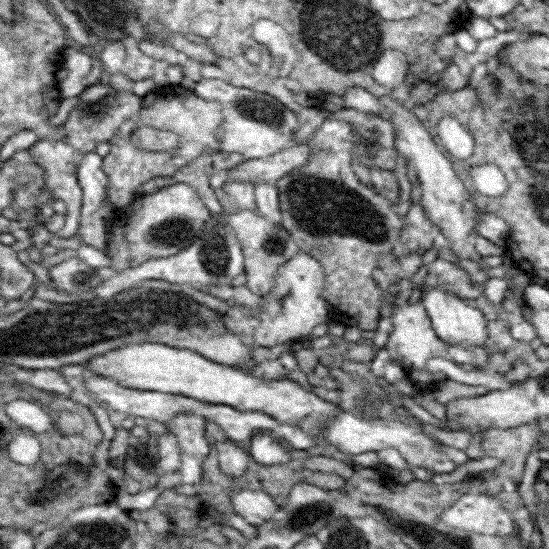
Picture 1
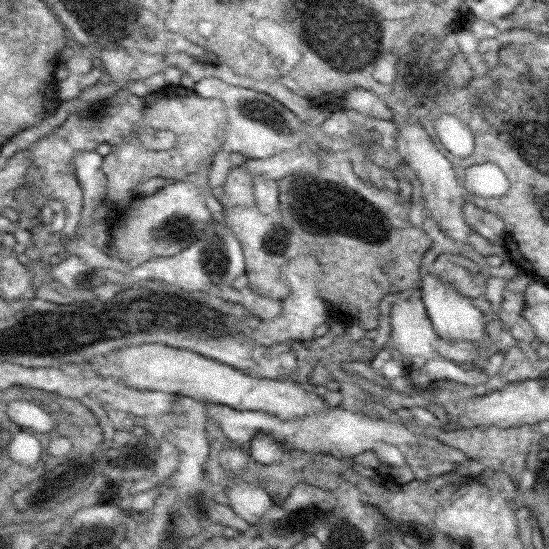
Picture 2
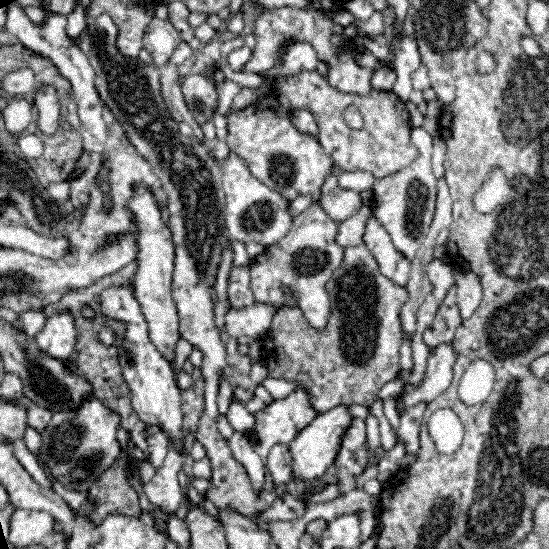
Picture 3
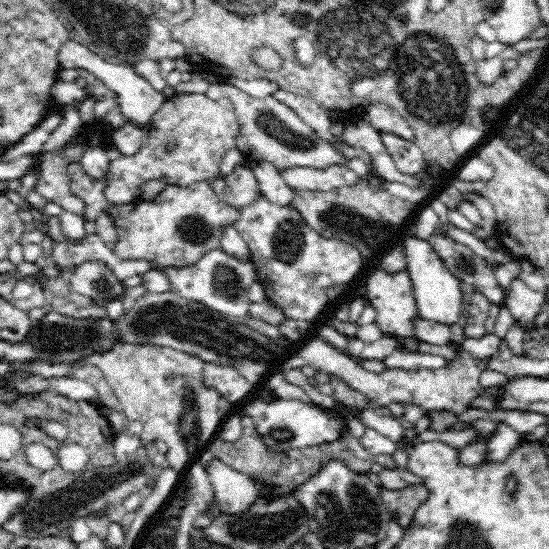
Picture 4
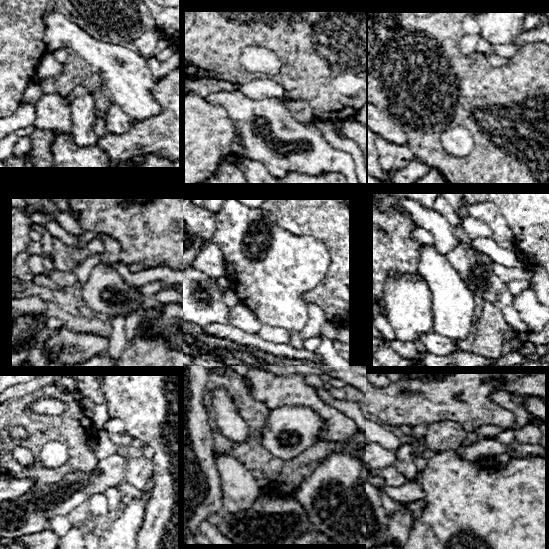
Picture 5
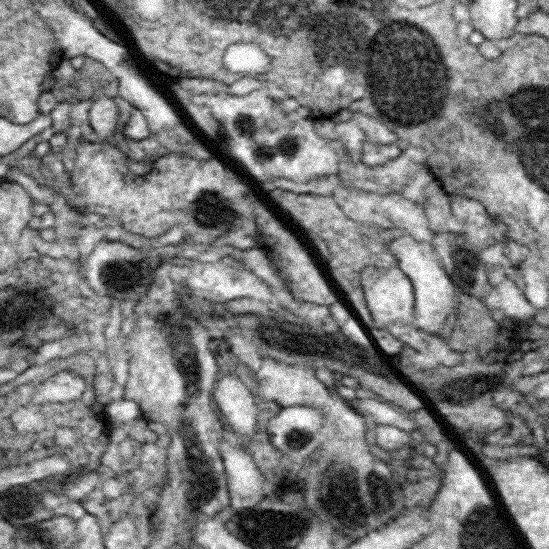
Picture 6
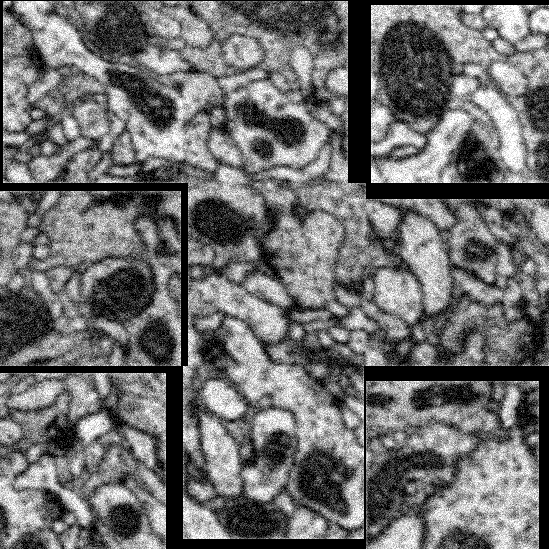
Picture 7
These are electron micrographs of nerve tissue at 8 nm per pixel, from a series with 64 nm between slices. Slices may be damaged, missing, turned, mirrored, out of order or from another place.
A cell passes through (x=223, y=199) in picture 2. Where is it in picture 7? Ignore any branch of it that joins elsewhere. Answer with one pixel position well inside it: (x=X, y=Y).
(x=193, y=138)

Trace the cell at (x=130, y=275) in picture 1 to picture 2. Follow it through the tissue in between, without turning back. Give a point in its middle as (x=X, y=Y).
(x=216, y=261)

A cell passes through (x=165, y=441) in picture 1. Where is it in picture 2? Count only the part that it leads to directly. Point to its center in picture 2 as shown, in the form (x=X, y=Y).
(x=167, y=466)

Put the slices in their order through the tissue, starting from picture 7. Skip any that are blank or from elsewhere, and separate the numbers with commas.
7, 6, 5, 4, 3, 2, 1

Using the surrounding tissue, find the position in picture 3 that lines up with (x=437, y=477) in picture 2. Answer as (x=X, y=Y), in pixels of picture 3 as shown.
(x=154, y=504)

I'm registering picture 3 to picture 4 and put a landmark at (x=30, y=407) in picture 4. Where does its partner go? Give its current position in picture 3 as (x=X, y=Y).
(x=59, y=92)

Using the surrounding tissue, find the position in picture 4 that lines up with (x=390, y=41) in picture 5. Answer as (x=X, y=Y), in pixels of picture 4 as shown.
(x=403, y=41)

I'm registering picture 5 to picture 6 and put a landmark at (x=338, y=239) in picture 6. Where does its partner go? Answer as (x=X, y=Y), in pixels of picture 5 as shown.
(x=338, y=242)

